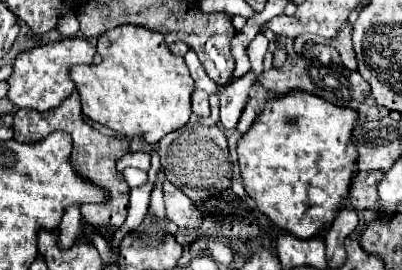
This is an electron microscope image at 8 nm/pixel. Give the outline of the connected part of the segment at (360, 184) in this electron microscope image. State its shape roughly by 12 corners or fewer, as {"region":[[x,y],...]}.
{"region":[[360,171],[352,177],[346,205],[374,209],[382,171]]}

